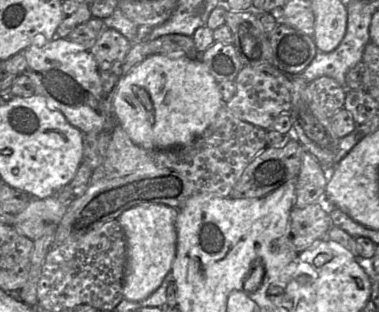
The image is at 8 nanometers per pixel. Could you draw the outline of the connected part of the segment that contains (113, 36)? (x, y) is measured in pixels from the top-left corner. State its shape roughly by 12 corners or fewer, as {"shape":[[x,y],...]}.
{"shape":[[106,27],[89,51],[102,71],[121,61],[132,43]]}

